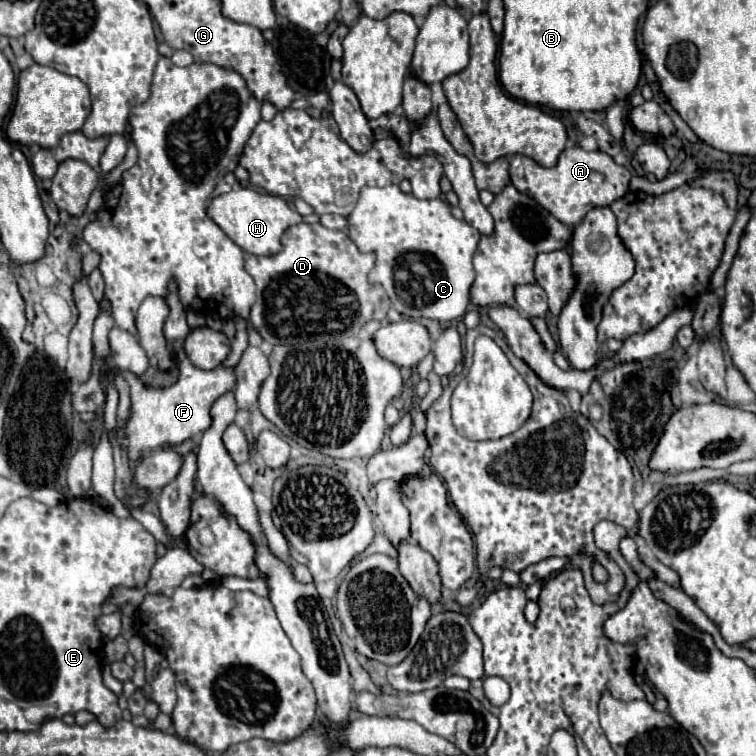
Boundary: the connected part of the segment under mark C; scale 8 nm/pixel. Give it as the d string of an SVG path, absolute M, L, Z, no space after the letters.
M387 185L387 187L363 187L361 189L361 197L353 209L353 213L349 215L349 235L353 239L353 243L359 247L359 251L373 251L377 255L377 261L375 261L375 269L371 271L371 281L373 283L381 283L393 303L393 307L407 319L421 319L421 317L431 317L431 319L437 319L441 323L447 323L447 321L453 321L453 319L459 319L465 315L467 311L467 305L471 301L469 297L469 291L471 291L471 285L475 281L475 269L473 269L473 253L477 251L477 245L479 245L479 239L481 239L481 233L471 227L467 221L457 221L453 215L451 215L451 207L443 201L443 199L431 199L431 201L421 201L417 197L413 197L413 193L403 193L399 189L399 185Z

